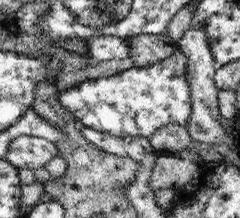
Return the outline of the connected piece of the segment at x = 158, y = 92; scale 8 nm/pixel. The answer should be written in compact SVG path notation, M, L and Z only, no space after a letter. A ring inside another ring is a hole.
M177 48L165 60L144 67L131 67L111 76L87 79L85 82L61 91L60 101L67 106L69 112L78 120L80 126L94 128L111 136L144 136L150 139L158 128L167 126L169 122L186 125L192 114L191 86L187 80L188 58Z

